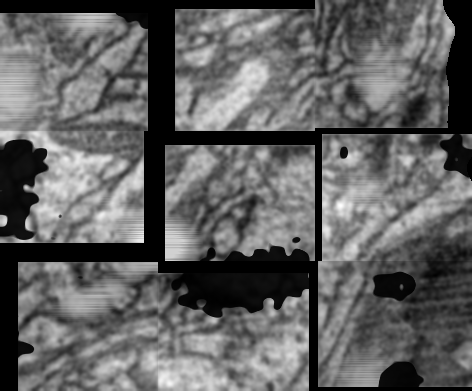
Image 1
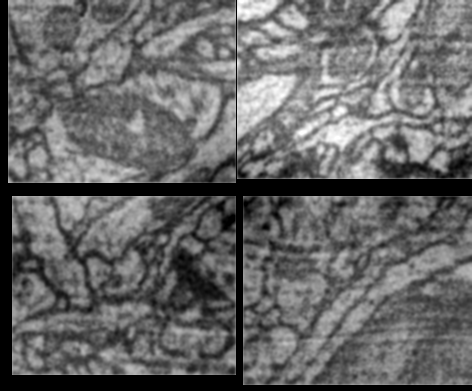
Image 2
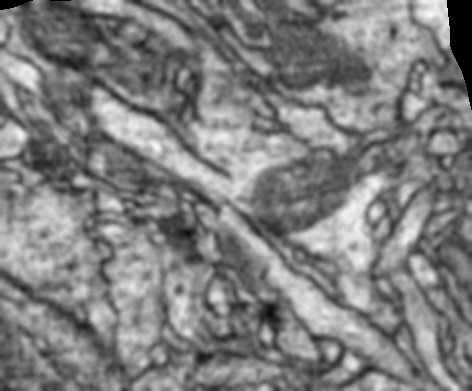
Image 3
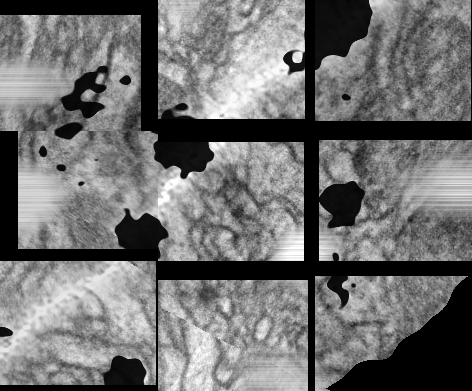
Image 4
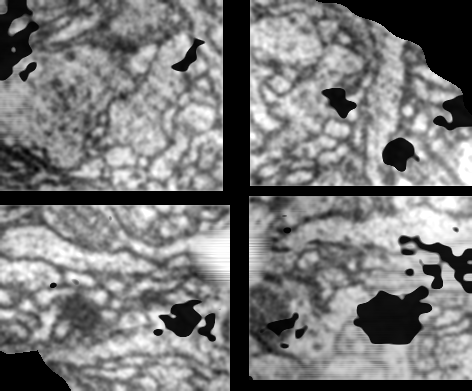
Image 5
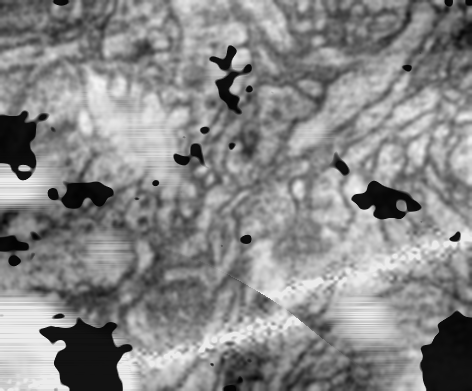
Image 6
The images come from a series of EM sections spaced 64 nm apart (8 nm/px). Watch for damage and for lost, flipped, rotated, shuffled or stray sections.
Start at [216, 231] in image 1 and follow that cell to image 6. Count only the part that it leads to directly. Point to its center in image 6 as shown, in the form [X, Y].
[210, 28]

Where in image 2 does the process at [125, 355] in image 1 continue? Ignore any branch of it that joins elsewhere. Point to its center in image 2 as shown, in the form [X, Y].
[77, 349]

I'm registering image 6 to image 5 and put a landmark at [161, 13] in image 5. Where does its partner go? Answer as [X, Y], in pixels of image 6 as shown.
[63, 80]

